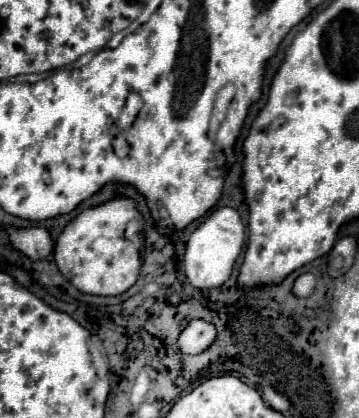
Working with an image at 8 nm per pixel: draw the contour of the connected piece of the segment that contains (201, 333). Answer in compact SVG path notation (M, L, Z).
M196 319L196 321L190 321L188 327L180 333L178 345L180 345L182 353L196 355L196 353L202 353L206 347L210 347L210 343L214 339L216 339L214 325L202 321L202 319Z

